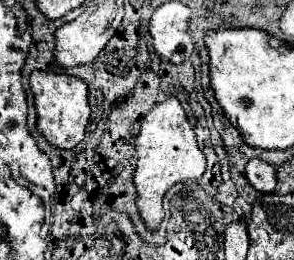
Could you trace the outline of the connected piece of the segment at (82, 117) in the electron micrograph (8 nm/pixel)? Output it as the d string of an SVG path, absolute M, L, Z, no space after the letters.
M33 71L31 89L35 93L37 107L37 129L39 133L59 149L73 149L85 137L85 127L91 117L89 109L89 87L83 79L51 71Z

